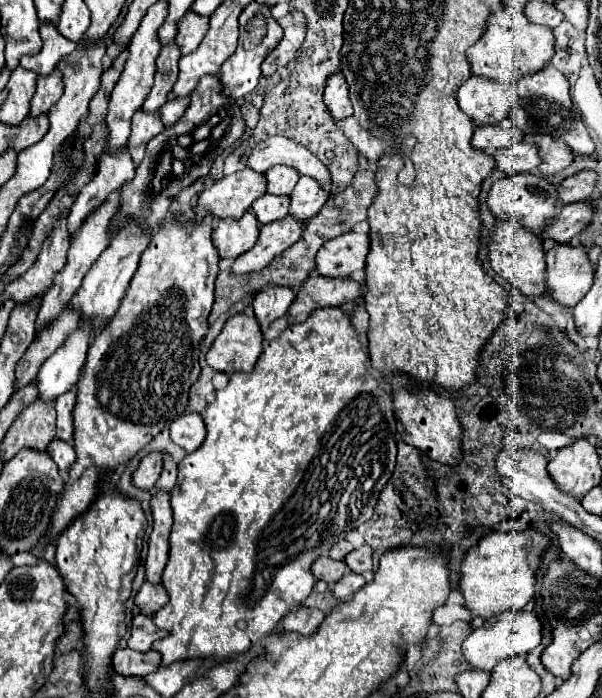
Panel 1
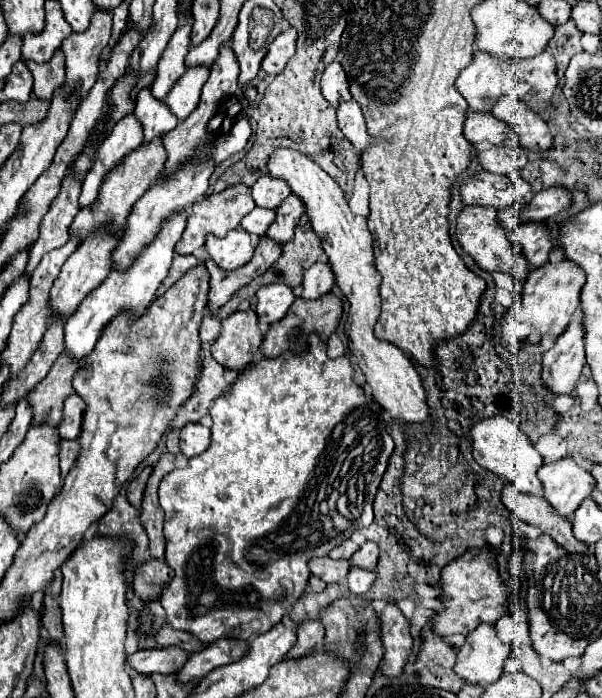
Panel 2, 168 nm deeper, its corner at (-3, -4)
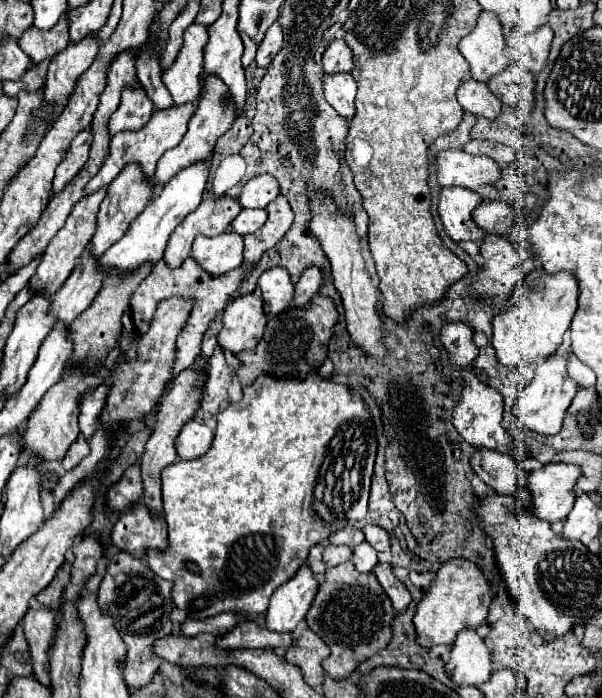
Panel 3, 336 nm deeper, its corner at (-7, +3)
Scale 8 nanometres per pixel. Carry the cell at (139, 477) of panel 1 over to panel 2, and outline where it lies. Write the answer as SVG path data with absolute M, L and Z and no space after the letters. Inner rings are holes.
M145 467L127 487L127 501L135 507L135 509L141 509L141 499L143 499L143 489L147 485L147 479L151 475L151 467Z

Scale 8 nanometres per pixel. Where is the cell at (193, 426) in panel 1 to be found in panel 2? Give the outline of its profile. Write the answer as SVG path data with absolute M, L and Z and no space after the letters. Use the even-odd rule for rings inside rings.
M187 423L181 429L179 437L179 449L185 457L195 457L201 455L209 447L209 429L203 427L201 423Z

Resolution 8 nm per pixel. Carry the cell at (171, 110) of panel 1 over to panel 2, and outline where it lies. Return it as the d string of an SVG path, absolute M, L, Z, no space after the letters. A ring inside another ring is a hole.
M187 67L187 71L165 95L163 101L167 103L167 107L173 111L173 115L179 121L183 121L197 107L201 87L207 81L207 75L209 75L207 67Z

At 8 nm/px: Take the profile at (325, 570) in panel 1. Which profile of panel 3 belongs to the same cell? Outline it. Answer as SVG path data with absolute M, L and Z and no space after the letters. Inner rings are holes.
M327 544L325 550L323 550L323 564L327 568L331 566L339 566L343 562L349 562L353 556L353 550L349 546L333 546L333 544Z

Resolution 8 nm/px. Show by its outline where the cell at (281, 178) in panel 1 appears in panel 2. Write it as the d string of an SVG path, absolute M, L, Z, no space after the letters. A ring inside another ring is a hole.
M263 175L259 177L253 187L251 187L251 197L255 201L257 207L265 207L265 209L275 209L279 207L279 203L291 195L291 189L287 187L285 181L275 179L271 175Z

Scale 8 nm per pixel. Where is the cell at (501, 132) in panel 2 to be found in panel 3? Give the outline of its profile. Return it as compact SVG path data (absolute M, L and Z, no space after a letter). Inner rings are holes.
M465 80L459 86L457 100L465 112L471 112L473 116L483 116L487 120L497 120L501 116L503 104L491 96L489 88L483 88L483 84L475 84L475 80Z

